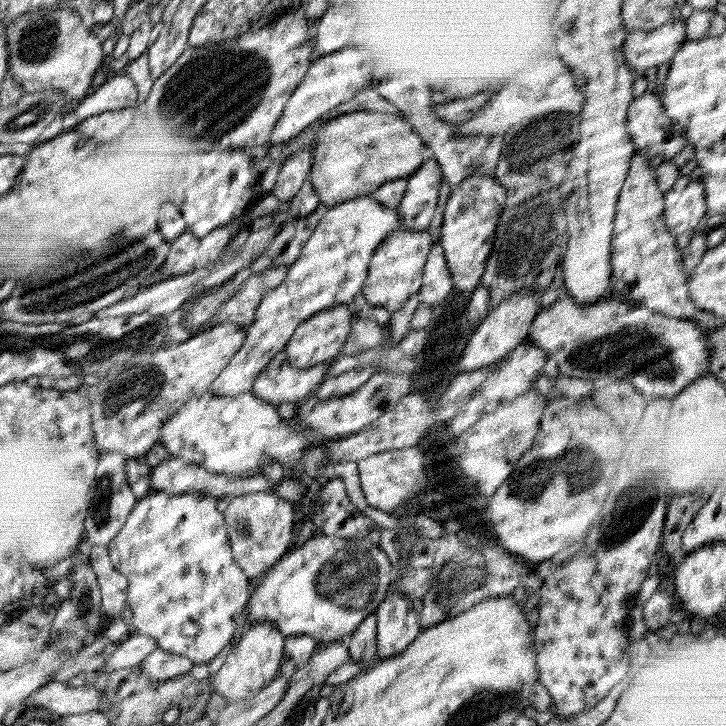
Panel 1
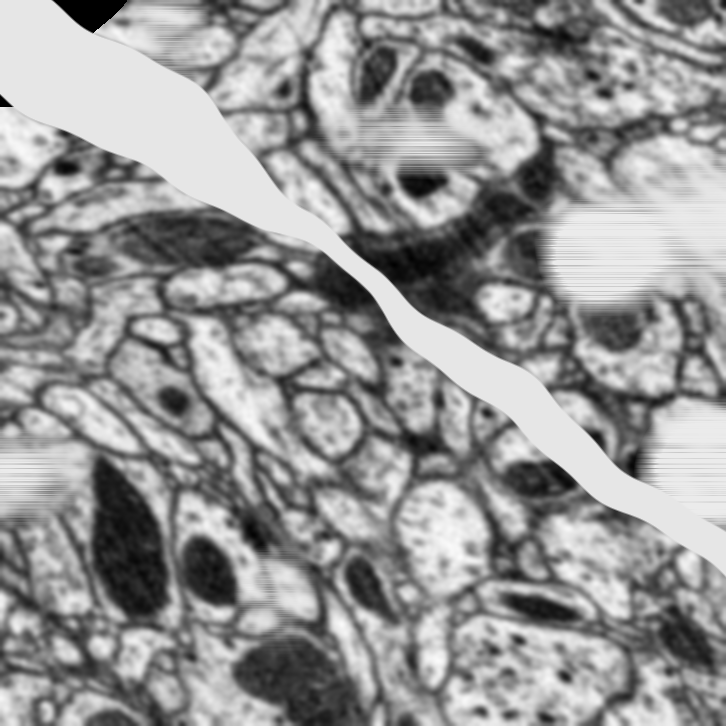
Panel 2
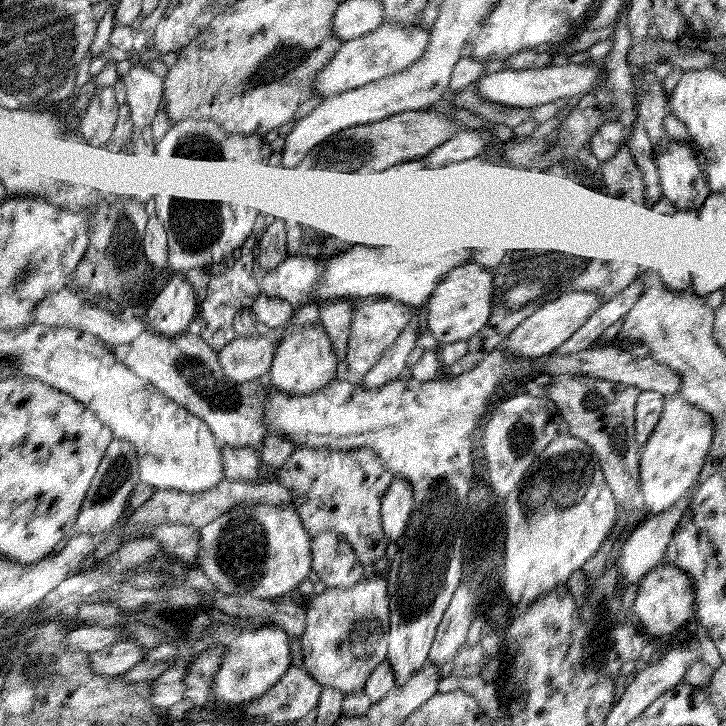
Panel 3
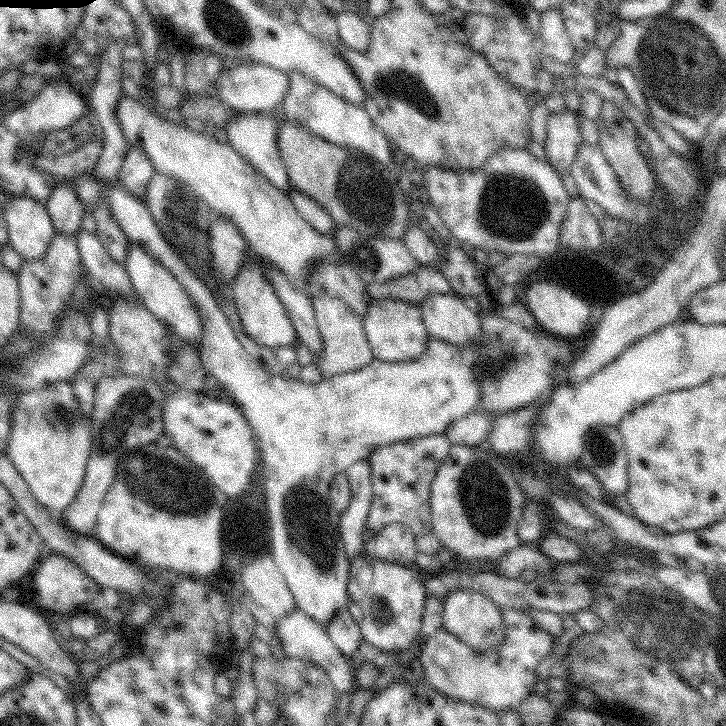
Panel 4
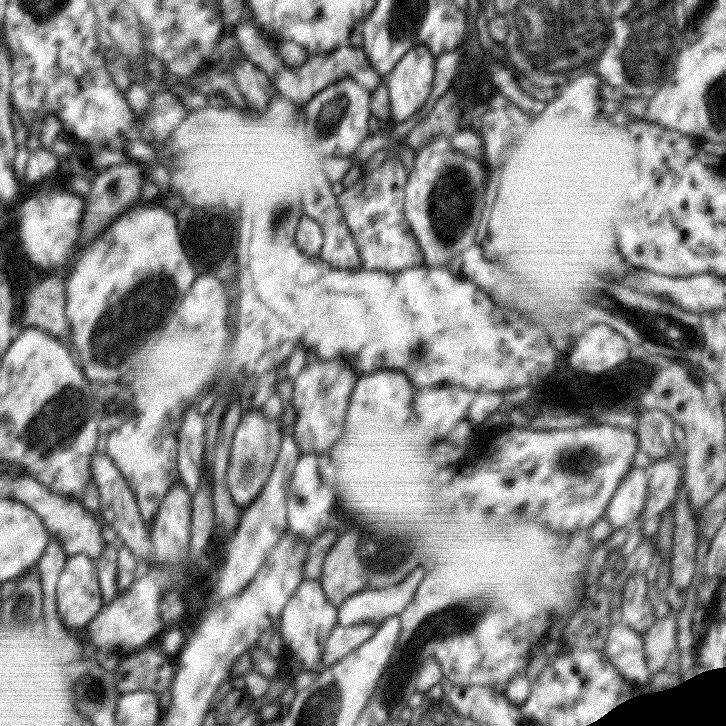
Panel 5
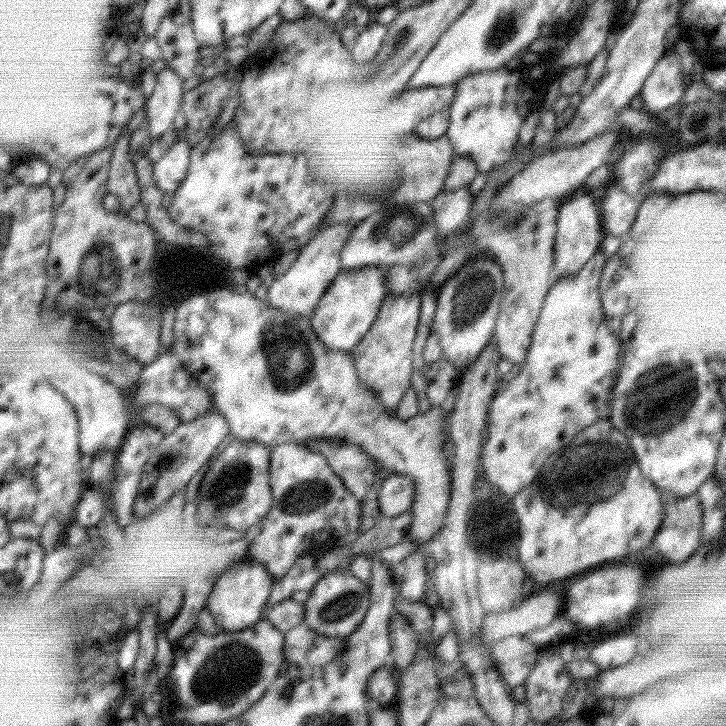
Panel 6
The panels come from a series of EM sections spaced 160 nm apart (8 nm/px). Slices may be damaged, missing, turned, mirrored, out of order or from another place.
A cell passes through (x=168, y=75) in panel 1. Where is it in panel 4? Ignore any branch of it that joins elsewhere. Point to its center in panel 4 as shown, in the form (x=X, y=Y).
(x=439, y=102)

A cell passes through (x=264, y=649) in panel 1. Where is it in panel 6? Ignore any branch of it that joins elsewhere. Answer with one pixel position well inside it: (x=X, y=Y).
(x=240, y=594)

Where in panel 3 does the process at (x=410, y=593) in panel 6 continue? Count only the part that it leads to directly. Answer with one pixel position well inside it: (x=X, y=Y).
(x=385, y=678)

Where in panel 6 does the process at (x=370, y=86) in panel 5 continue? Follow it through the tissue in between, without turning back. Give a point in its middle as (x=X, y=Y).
(x=306, y=649)

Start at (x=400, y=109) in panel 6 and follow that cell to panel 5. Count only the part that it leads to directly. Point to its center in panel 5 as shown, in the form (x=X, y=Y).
(x=341, y=640)

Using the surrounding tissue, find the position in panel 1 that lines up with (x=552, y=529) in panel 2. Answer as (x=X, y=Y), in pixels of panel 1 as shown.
(x=186, y=515)

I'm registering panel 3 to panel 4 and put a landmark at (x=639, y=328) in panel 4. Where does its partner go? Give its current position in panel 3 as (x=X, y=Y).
(x=104, y=329)

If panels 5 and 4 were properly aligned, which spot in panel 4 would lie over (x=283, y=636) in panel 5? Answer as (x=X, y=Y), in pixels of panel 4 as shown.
(x=219, y=122)

